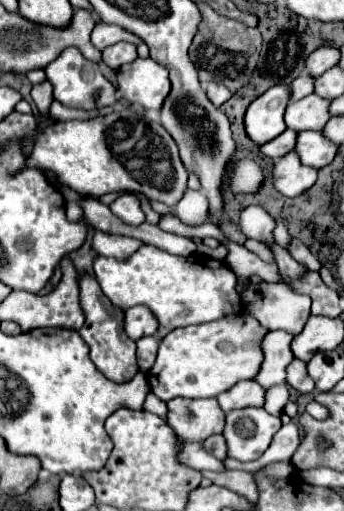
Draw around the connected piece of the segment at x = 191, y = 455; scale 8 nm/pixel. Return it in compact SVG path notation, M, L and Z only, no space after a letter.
M179 439L179 443L181 443L181 461L185 465L189 465L197 471L227 471L223 461L209 455L201 447L201 443L183 443L181 439Z

